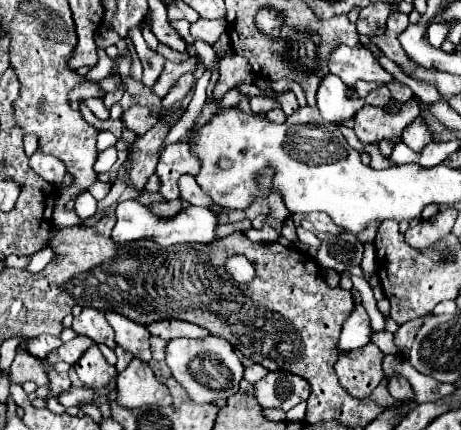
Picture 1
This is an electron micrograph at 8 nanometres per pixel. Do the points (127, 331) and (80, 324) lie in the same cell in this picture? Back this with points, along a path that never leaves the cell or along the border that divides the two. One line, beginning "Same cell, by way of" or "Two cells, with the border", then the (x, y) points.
Two cells, with the border (104, 311), (105, 318), (113, 327), (115, 333), (115, 342), (118, 345)

